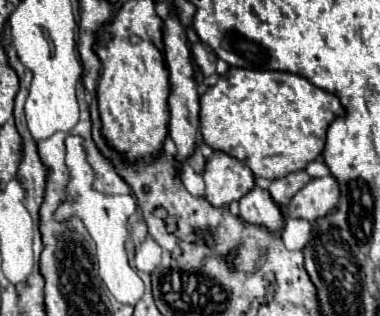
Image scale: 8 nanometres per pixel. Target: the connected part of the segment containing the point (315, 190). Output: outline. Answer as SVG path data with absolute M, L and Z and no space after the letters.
M332 176L314 178L302 190L294 194L288 202L288 218L302 218L302 220L316 220L320 216L330 214L338 204L338 182Z

